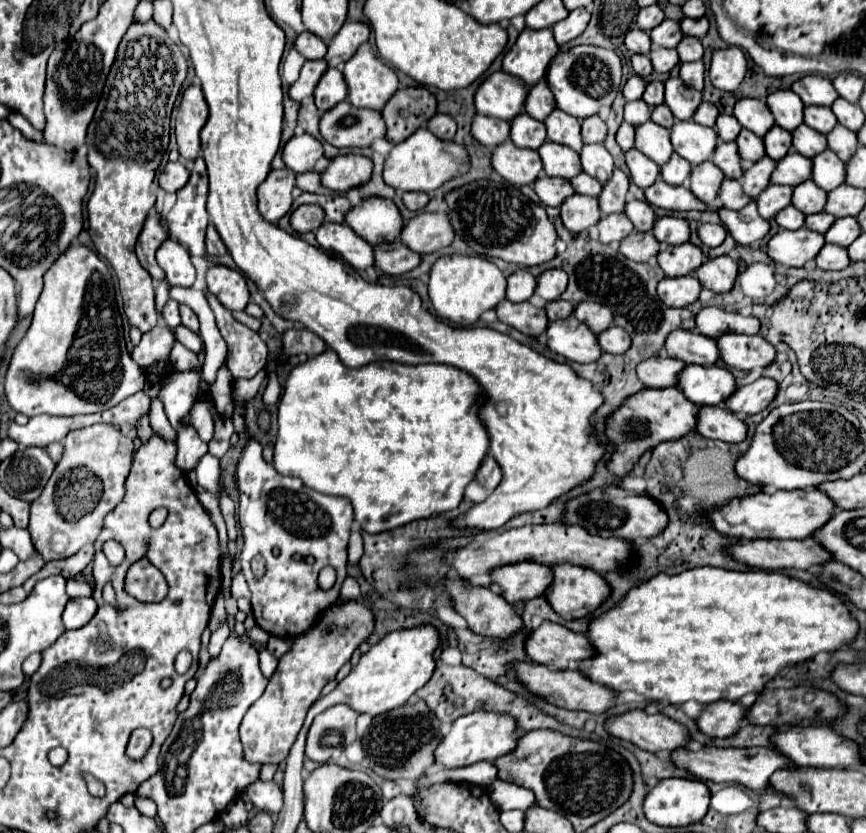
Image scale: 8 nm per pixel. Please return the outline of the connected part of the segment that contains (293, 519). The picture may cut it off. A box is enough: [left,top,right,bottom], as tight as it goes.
[237,433,353,637]

